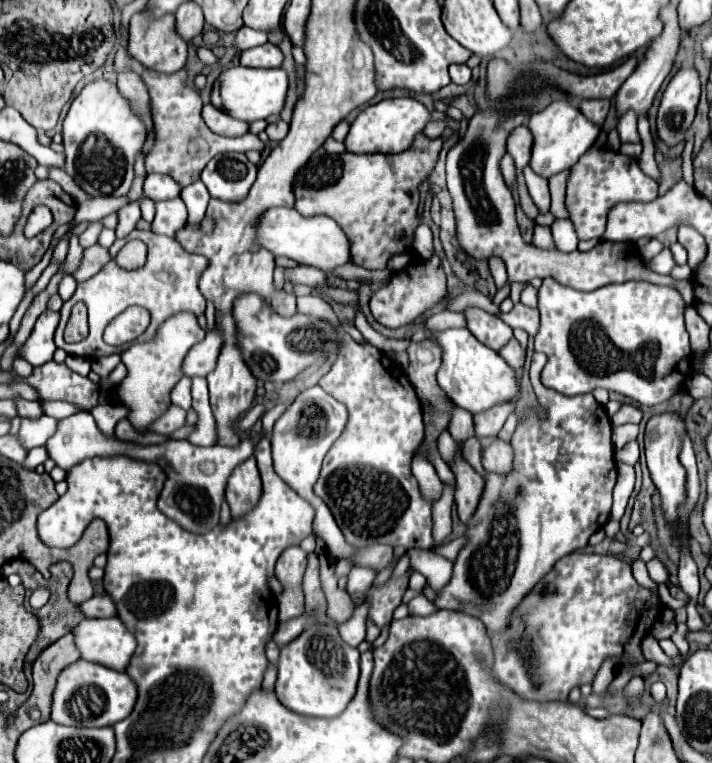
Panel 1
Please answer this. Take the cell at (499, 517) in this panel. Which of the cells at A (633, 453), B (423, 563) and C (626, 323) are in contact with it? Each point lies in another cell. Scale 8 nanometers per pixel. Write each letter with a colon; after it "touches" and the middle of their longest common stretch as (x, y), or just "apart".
A: touches (614, 457)
B: touches (449, 579)
C: touches (552, 388)

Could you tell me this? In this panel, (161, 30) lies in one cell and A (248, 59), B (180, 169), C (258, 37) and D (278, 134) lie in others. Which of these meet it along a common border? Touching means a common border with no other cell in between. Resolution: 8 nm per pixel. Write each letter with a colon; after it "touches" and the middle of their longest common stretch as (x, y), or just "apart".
A: apart
B: touches (142, 64)
C: apart
D: apart

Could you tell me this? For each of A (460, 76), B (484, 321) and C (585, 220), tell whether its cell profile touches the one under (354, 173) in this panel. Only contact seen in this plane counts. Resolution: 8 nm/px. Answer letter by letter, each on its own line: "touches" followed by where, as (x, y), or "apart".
A: apart
B: apart
C: apart

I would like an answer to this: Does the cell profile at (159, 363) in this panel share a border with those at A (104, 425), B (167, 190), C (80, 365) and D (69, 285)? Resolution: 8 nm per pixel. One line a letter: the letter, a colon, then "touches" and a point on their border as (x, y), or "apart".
A: touches (124, 405)
B: apart
C: apart
D: apart

